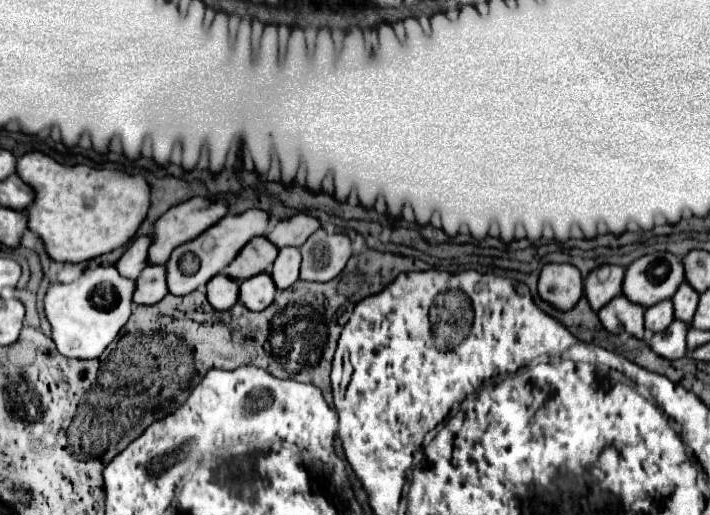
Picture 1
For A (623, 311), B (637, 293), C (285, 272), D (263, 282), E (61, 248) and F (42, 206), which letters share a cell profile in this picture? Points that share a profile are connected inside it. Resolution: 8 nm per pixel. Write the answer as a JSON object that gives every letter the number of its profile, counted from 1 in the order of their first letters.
{"A":1,"B":2,"C":3,"D":4,"E":5,"F":5}

